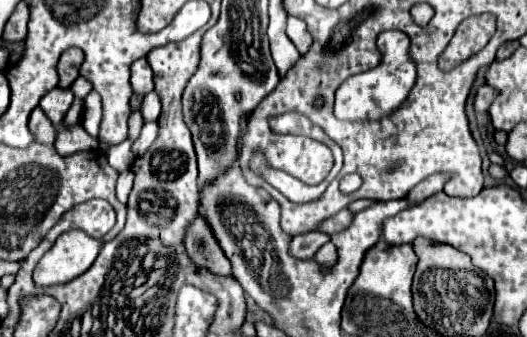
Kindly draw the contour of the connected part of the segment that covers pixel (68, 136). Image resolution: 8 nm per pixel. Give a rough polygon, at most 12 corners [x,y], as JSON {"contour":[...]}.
{"contour":[[81,126],[57,128],[55,150],[73,154],[99,148]]}

